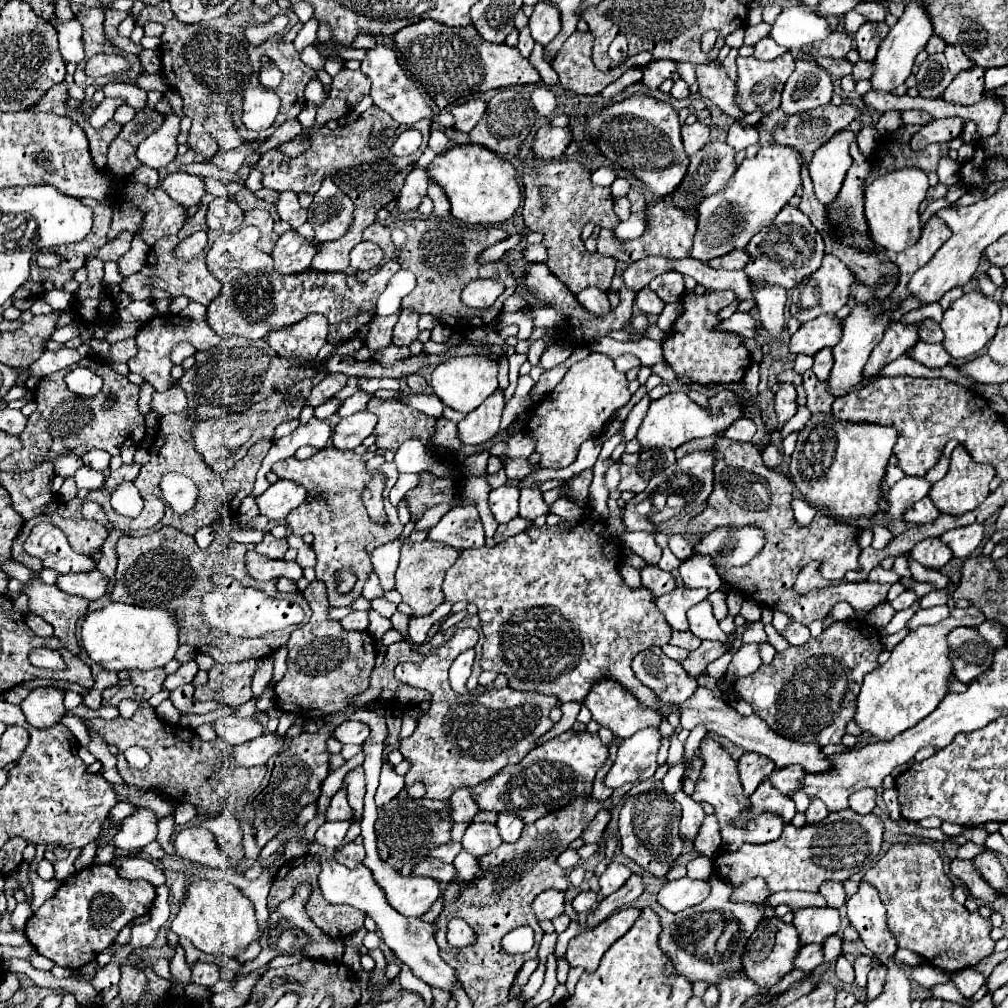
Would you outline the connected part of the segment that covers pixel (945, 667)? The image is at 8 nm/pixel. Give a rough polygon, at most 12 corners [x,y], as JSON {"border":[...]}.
{"border":[[953,608],[911,630],[863,678],[857,726],[881,742],[929,716],[947,694],[947,634],[979,626]]}

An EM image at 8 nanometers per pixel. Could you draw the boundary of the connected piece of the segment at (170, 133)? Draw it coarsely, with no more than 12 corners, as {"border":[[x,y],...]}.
{"border":[[165,99],[165,124],[139,144],[137,158],[159,170],[177,156],[177,114]]}

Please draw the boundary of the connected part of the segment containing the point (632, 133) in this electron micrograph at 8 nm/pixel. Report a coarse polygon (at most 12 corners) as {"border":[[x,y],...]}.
{"border":[[649,94],[585,114],[597,150],[655,196],[689,158],[669,102]]}

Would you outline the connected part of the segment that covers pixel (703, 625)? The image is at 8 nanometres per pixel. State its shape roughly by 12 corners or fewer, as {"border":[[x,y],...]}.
{"border":[[709,600],[687,612],[689,630],[701,640],[727,640]]}

